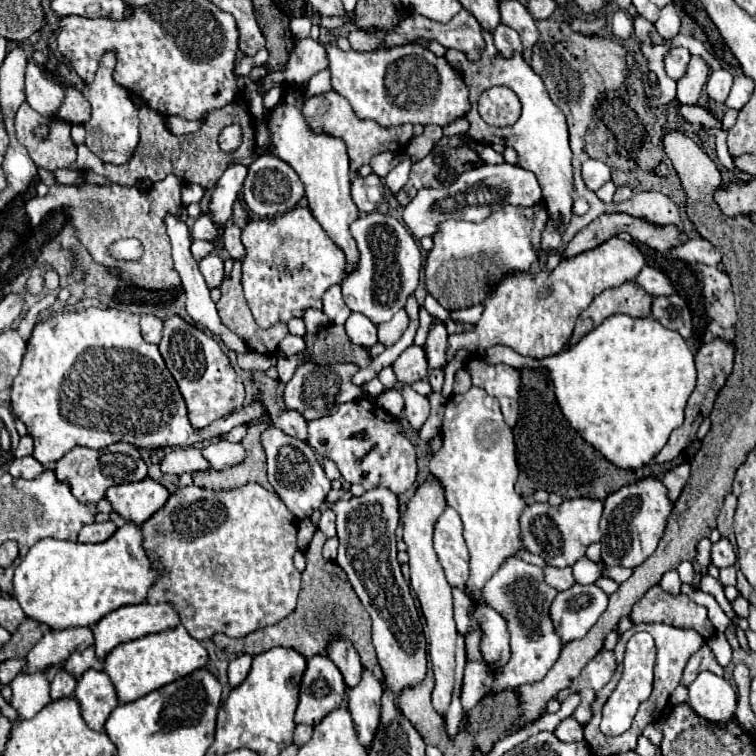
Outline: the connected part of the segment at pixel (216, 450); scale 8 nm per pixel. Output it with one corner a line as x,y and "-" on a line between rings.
218,439
212,445
206,445
202,449
202,455
206,455
214,469
230,469
246,459
244,447
240,443
230,443
226,439

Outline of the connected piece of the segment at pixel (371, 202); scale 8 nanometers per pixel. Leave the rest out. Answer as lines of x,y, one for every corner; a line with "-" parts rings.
372,173
368,177
354,177
352,179
352,199
360,213
372,213
384,199
384,185
382,179

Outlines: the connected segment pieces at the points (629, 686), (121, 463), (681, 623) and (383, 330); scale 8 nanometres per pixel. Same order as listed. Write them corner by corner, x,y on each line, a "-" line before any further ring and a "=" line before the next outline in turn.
642,631
642,633
634,633
632,639
626,645
626,653
624,653
624,661
622,661
622,677
616,685
616,689
612,691
612,695
608,697
608,701
602,707
602,723
600,723
600,731
604,735
622,735
624,731
630,729
632,719
640,707
642,701
646,701
652,693
652,669
654,669
654,657
656,657
656,647
654,647
654,639
650,633
=
114,443
114,445
110,445
106,449
98,449
98,451
88,449
88,447
74,447
60,461
56,461
54,473
60,483
70,485
72,495
80,503
98,503
104,497
106,489
112,485
142,481
148,473
148,467
142,461
136,447
132,447
128,443
=
652,587
646,595
634,603
630,619
638,623
666,623
680,629
694,629
704,639
714,635
714,625
708,619
706,607
694,603
688,595
670,595
662,587
=
398,311
398,315
394,315
390,321
378,325
378,343
392,347
402,337
406,327
408,327
408,315
406,311

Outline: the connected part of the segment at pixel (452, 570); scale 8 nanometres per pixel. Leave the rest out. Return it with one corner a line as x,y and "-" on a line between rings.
446,507
434,525
434,549
440,565
444,567
448,583
466,591
468,549
462,535
462,519
452,507

